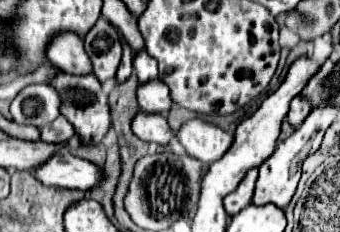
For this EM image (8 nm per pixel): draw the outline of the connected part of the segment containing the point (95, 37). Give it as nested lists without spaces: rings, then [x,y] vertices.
[[[100,17],[94,25],[94,29],[88,31],[84,39],[84,47],[88,57],[92,59],[94,65],[94,75],[100,81],[106,81],[114,77],[116,67],[122,57],[122,43],[120,43],[120,33],[110,21]]]

